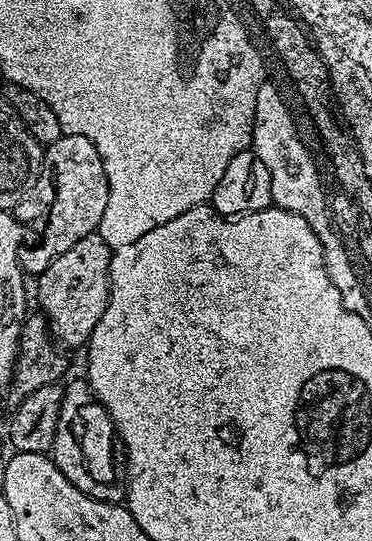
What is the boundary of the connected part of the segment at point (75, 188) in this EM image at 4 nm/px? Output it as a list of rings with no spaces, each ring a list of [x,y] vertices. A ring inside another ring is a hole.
[[[63,134],[60,140],[45,147],[44,158],[48,163],[48,174],[54,177],[54,203],[50,206],[42,239],[35,246],[27,245],[20,254],[23,271],[30,276],[44,273],[52,260],[56,260],[56,256],[64,256],[76,240],[84,240],[84,236],[95,233],[100,216],[104,216],[104,208],[108,208],[108,176],[104,176],[104,164],[92,140]]]

